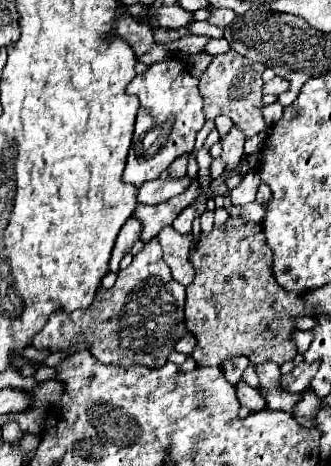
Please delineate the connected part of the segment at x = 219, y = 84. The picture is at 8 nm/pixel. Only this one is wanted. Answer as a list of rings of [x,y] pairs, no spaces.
[[[229,50],[225,54],[219,54],[211,60],[209,68],[199,78],[199,90],[205,100],[205,118],[217,118],[219,114],[225,114],[233,120],[237,128],[243,130],[245,138],[251,138],[267,128],[261,108],[263,108],[263,70],[265,66],[261,62],[251,62],[249,58],[243,58],[239,52]]]

